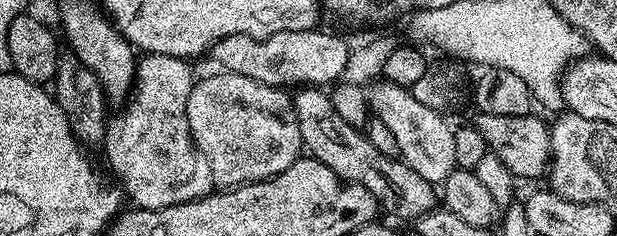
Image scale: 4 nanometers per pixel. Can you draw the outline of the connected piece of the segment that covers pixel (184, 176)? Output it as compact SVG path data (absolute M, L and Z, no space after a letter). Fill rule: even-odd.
M157 52L141 55L136 65L136 79L132 81L132 90L126 100L128 105L107 121L102 150L112 167L111 175L118 181L123 195L133 200L131 203L135 207L162 210L166 206L178 206L211 196L214 191L210 162L206 162L196 148L186 118L186 102L194 83L192 68L188 64L191 63L179 56L163 56Z

